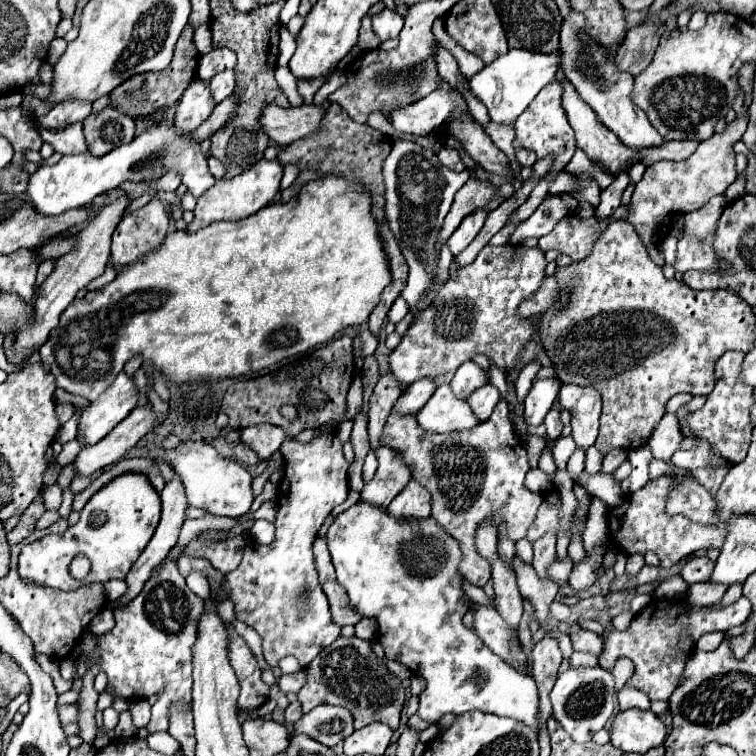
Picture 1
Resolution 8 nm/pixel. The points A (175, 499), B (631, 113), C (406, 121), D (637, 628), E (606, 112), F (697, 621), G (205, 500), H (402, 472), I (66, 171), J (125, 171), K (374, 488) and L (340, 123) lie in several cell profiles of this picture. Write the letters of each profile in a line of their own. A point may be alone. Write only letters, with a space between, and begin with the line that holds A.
A
B E
C
D F
G
H K
I J
L

